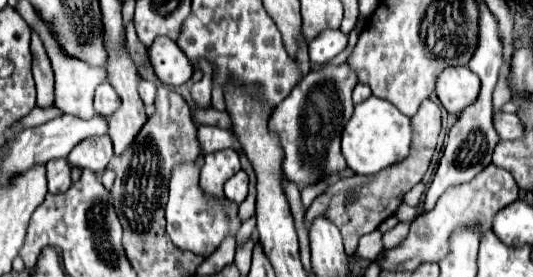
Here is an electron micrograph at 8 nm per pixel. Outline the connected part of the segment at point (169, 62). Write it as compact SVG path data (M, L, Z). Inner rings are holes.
M170 37L154 39L152 47L148 49L150 63L154 67L156 77L164 85L184 85L192 77L192 63L188 63L188 57L176 47L176 43Z

